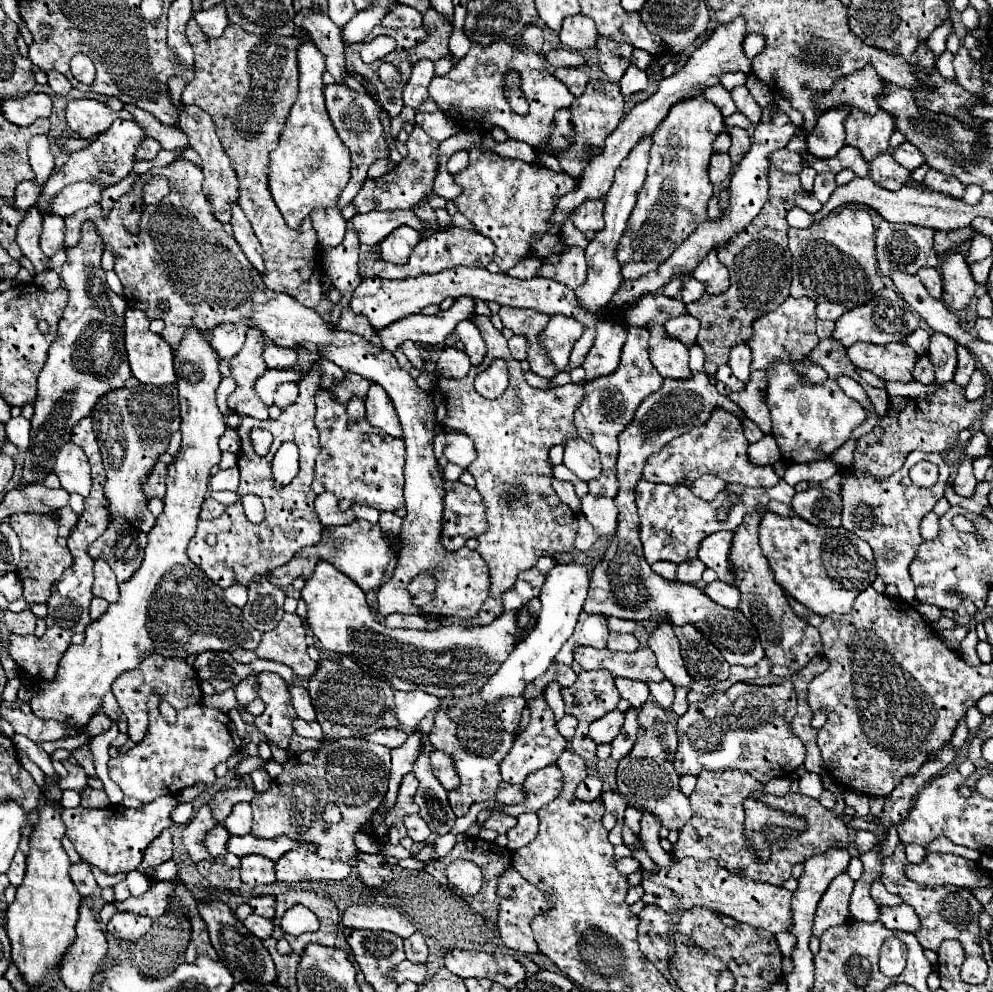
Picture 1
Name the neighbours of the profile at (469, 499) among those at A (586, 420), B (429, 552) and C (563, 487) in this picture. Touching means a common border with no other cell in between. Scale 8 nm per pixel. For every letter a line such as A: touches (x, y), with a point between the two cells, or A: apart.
A: apart
B: touches (441, 521)
C: apart

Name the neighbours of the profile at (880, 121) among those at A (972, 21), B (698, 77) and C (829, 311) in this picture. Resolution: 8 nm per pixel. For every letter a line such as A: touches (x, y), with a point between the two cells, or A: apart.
A: apart
B: apart
C: apart

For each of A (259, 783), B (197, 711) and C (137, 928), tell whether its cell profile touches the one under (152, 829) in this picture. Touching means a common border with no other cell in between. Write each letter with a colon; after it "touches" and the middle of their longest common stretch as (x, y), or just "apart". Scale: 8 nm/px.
A: apart
B: touches (159, 796)
C: apart

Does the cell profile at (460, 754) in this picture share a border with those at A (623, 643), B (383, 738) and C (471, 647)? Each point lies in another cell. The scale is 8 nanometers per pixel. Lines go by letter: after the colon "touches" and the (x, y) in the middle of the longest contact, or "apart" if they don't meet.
A: apart
B: apart
C: touches (457, 696)

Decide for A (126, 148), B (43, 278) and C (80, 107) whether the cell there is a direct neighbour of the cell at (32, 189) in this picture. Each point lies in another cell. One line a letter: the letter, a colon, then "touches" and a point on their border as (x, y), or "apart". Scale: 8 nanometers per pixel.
A: touches (39, 196)
B: apart
C: apart

